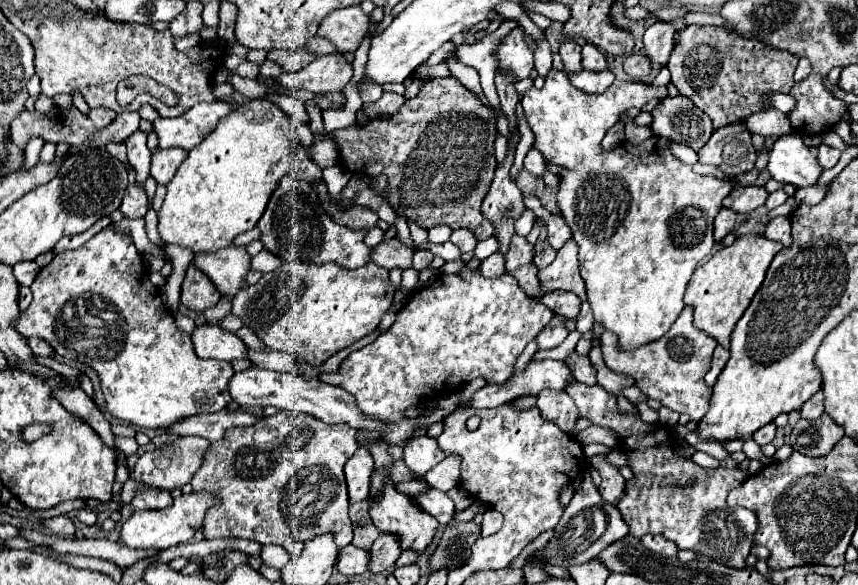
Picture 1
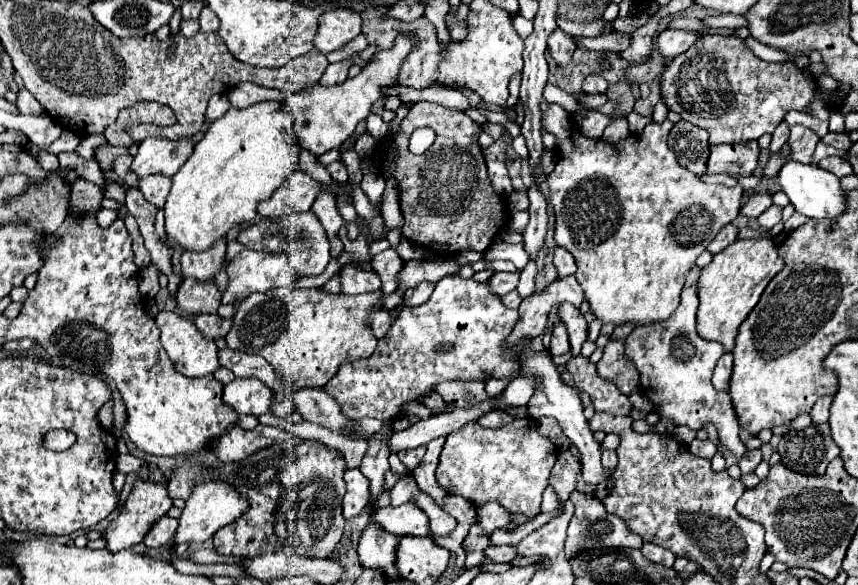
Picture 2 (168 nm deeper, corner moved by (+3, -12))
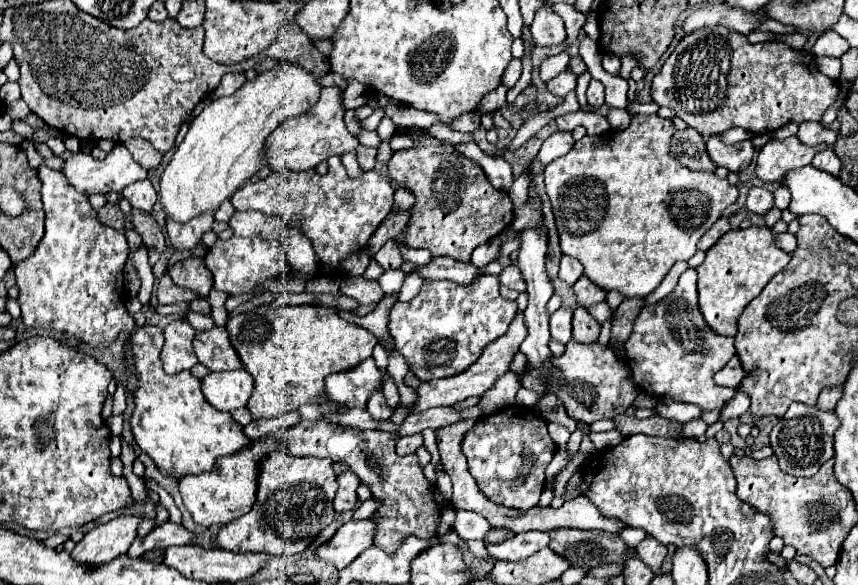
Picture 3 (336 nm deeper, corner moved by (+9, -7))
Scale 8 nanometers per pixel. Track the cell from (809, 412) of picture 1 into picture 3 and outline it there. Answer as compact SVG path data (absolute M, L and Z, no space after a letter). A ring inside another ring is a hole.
M824 388L824 390L820 392L820 396L818 396L816 406L818 406L820 410L828 412L828 410L832 410L834 404L838 402L838 396L842 396L842 388Z

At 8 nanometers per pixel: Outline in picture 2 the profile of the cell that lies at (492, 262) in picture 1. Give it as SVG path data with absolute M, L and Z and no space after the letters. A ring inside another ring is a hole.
M494 273L494 277L490 279L490 289L492 289L492 293L502 297L516 289L518 279L520 279L518 273Z

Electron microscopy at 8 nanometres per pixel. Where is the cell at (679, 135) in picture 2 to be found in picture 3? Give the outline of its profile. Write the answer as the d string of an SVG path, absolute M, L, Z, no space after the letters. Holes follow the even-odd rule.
M684 128L674 132L672 156L690 170L708 170L708 172L716 170L706 152L704 138L698 132L694 132L694 128Z

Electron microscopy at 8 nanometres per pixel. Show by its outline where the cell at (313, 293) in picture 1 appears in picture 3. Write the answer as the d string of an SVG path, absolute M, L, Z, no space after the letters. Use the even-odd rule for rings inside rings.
M262 304L256 310L236 314L228 320L226 330L230 334L232 346L236 348L244 368L254 376L254 394L250 398L248 410L256 420L252 421L256 428L253 435L261 435L261 419L276 418L286 412L298 410L302 404L312 404L312 400L328 400L324 392L324 378L332 372L342 372L354 368L354 364L372 356L372 348L376 344L376 336L364 332L360 326L344 322L336 308L324 308L316 304L300 304L300 306L284 306L270 308L270 304Z

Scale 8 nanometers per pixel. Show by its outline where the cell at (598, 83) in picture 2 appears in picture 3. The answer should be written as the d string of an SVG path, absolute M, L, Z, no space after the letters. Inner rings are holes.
M590 80L590 86L588 86L586 96L588 96L588 104L602 106L604 104L604 86L602 86L602 82Z

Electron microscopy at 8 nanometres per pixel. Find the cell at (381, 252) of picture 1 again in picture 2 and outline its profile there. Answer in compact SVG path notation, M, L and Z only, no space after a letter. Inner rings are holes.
M440 257L440 259L418 259L404 263L402 271L398 273L398 281L404 289L416 287L422 281L438 283L446 275L456 275L460 271L460 265L452 257Z

